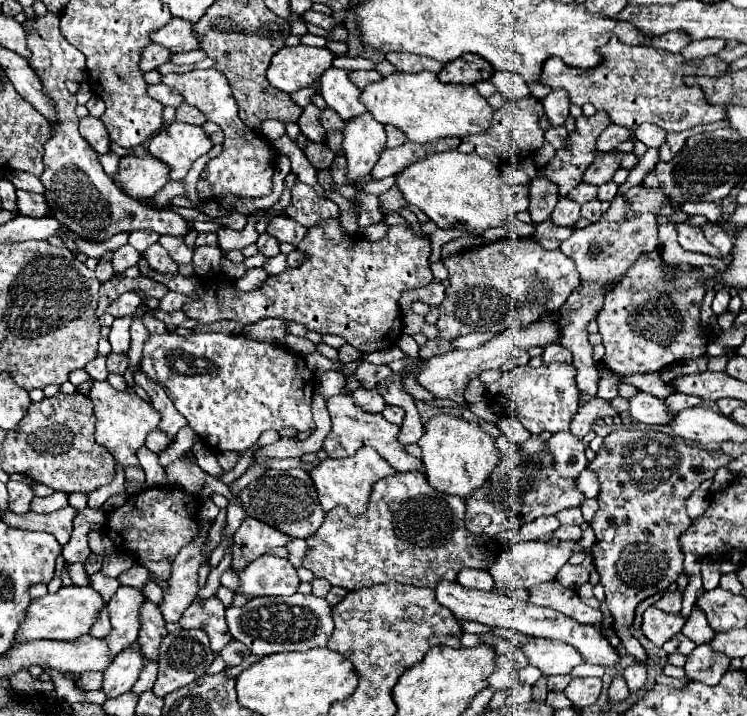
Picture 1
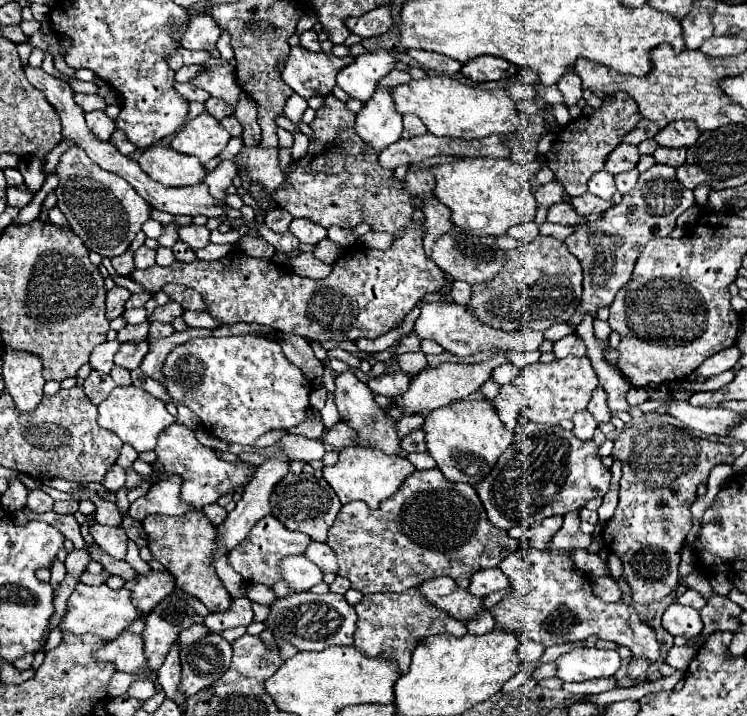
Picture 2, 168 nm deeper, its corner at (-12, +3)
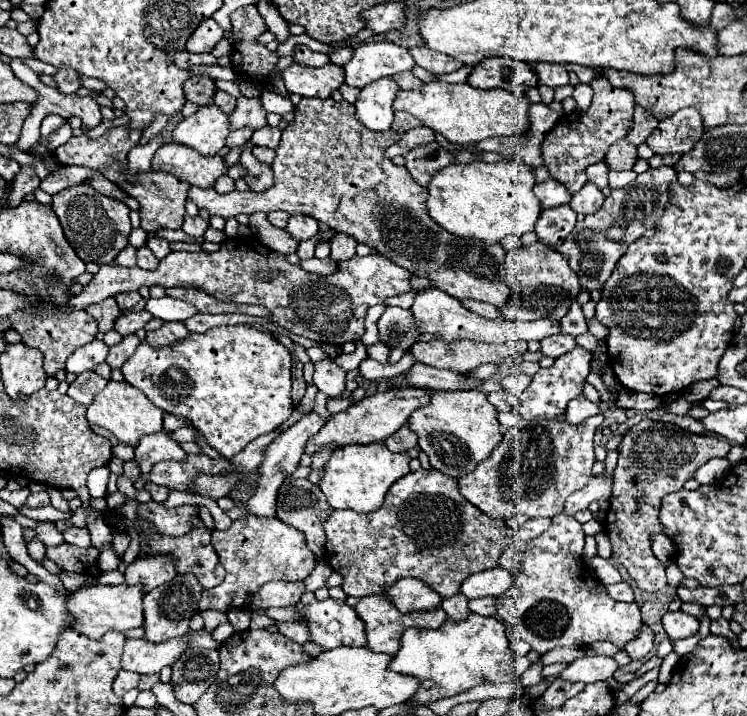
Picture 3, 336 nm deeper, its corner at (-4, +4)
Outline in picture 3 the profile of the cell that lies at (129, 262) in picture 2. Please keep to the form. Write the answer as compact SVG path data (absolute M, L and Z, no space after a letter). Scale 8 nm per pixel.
M126 246L114 260L116 266L136 266L136 248Z

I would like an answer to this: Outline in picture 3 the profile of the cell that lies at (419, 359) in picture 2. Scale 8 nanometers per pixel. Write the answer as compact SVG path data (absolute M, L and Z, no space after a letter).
M378 342L378 344L374 344L374 346L368 346L368 356L374 358L374 360L378 360L380 364L386 364L386 362L388 362L388 354L390 354L390 350L388 350L388 346L382 344L382 342Z

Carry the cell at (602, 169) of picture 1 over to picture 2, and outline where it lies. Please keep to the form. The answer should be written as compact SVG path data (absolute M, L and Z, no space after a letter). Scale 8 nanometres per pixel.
M622 143L622 145L618 145L618 147L610 153L604 169L606 169L608 173L612 173L612 175L618 175L618 173L622 173L622 171L634 169L636 163L638 163L638 159L640 159L638 147L636 147L636 145L626 145L626 143Z

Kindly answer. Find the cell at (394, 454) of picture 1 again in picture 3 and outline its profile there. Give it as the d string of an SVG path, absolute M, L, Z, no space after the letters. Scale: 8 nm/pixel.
M332 360L314 364L314 384L320 392L330 398L336 398L346 392L346 372L338 368Z

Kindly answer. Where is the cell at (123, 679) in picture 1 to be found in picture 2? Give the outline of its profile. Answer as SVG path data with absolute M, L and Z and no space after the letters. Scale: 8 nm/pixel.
M178 593L164 597L146 617L146 629L142 633L144 651L148 657L148 671L158 671L168 651L176 643L180 631L194 625L196 611Z

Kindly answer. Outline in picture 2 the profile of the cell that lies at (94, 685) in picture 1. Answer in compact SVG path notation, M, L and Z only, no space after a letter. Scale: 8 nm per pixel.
M116 673L112 679L110 679L110 685L108 685L108 693L110 697L120 697L120 695L126 695L128 693L128 687L136 681L134 675L128 675L128 673Z

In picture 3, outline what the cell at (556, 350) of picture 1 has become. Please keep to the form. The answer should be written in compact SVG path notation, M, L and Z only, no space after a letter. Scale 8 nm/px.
M556 334L556 336L548 336L542 340L542 354L558 358L558 356L570 352L574 346L576 346L576 336Z

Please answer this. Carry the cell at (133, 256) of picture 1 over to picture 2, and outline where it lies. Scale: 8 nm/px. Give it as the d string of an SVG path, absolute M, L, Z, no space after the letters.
M142 245L136 255L134 255L134 261L136 261L136 269L148 269L156 263L156 251L154 249L148 249L146 245Z

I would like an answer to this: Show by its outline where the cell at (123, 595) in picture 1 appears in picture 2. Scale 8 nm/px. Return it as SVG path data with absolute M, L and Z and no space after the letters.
M150 571L148 575L136 575L136 579L126 581L132 591L132 603L142 615L148 615L166 595L172 593L176 579L170 571Z

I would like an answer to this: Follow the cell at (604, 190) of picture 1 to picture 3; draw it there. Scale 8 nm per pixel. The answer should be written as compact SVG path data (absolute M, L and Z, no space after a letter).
M610 170L610 188L624 188L624 186L630 186L634 180L636 180L634 170L630 170L630 172L614 172L614 170Z

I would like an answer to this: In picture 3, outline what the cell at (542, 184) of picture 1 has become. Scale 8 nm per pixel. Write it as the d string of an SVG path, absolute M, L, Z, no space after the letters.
M568 204L548 208L548 210L542 210L536 222L536 234L540 242L554 248L556 244L564 242L564 238L572 232L574 224L576 224L576 212Z

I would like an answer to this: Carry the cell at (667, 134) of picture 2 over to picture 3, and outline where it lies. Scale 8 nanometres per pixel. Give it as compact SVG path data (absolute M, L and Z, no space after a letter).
M682 108L658 122L646 144L654 150L654 154L686 154L702 134L704 126L696 108Z

